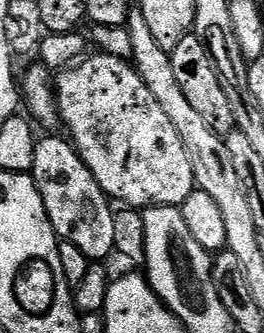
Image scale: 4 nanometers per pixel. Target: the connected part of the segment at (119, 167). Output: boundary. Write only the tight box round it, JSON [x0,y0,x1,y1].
[56,52,196,208]

